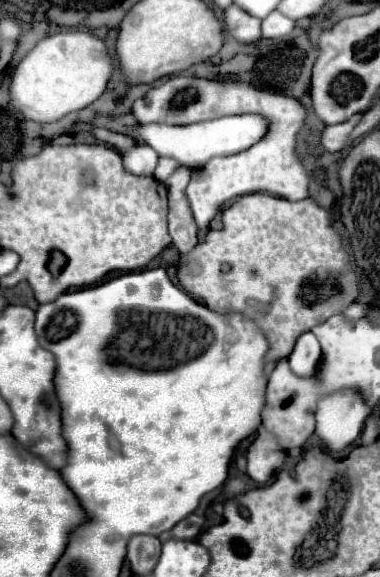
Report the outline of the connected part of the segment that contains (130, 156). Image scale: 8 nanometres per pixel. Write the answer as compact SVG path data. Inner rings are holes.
M135 145L127 151L123 151L121 157L123 157L123 165L133 175L151 176L154 173L159 156L147 145Z

